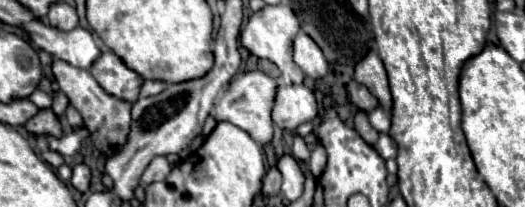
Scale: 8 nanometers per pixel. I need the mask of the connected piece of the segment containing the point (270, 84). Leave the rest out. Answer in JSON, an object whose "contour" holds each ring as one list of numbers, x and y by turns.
{"contour":[[246,72,238,78,232,80,230,88,224,92,224,96,216,102,214,110,216,110,216,120,228,120,236,126,240,126,242,130,246,130,258,144,270,144,272,142,272,134,274,134,274,122,272,122,272,108,274,108,274,98,276,98,276,90,278,90,278,82,260,72]]}

